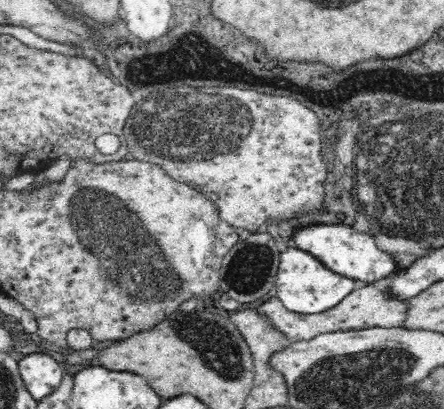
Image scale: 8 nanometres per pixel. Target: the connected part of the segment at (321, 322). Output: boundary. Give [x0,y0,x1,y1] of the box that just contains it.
[252,284,406,341]

